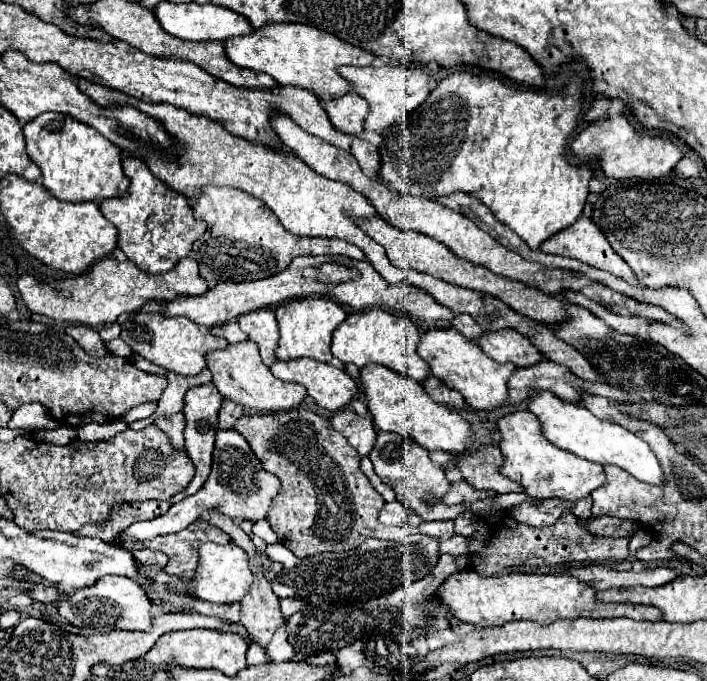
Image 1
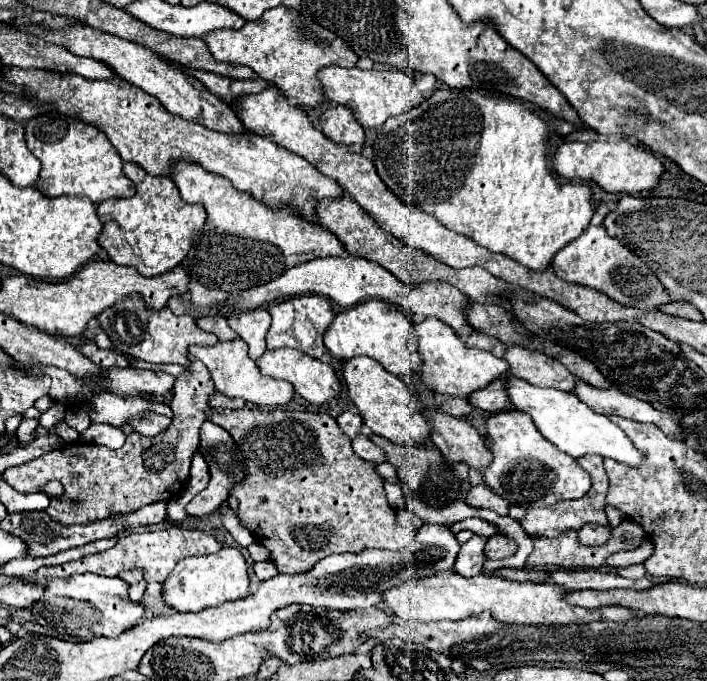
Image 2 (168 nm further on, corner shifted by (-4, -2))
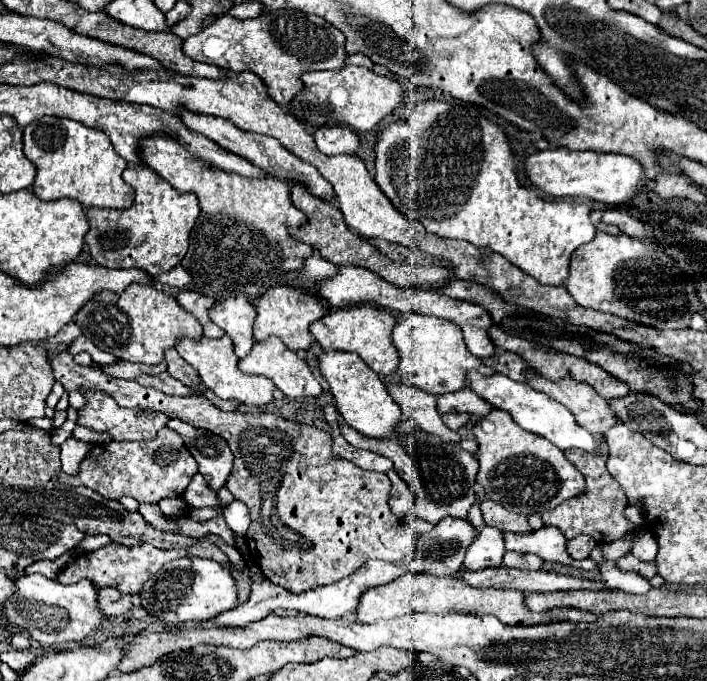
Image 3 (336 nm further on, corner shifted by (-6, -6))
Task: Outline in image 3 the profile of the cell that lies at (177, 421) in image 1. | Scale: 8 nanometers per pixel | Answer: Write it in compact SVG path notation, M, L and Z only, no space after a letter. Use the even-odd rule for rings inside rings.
M81 390L85 396L87 396L87 406L79 410L79 424L87 426L87 428L93 428L93 430L105 430L113 436L113 440L153 440L157 436L157 432L167 424L167 416L165 414L159 414L159 412L151 412L151 410L139 410L139 408L121 408L115 404L115 400L103 392L85 392Z

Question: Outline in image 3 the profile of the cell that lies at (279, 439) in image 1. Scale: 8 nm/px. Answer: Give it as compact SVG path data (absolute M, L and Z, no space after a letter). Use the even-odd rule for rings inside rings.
M53 342L45 344L45 352L47 356L51 356L49 364L53 368L55 380L63 384L65 392L77 392L81 388L91 390L91 392L99 390L115 398L115 402L121 408L141 408L141 410L163 412L169 418L179 418L191 426L205 428L227 440L231 452L235 454L235 466L227 480L227 488L237 500L245 502L249 508L251 526L247 530L247 544L249 544L251 560L261 568L263 576L271 580L273 584L279 584L293 594L301 594L305 590L311 590L323 584L333 584L349 576L371 558L399 562L415 548L417 536L407 534L405 522L399 520L389 508L391 482L387 474L369 472L369 470L357 468L351 460L337 458L333 452L331 432L309 426L309 424L285 420L275 414L223 412L215 408L203 394L167 396L153 388L145 388L137 384L135 380L111 378L103 374L97 366L79 366L67 348L63 352L57 352Z

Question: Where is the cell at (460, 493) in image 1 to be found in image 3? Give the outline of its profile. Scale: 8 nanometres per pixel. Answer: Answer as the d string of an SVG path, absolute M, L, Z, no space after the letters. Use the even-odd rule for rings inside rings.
M483 498L481 512L483 512L483 520L485 520L487 526L495 526L499 530L509 530L509 532L517 532L517 534L531 532L529 524L527 524L527 518L523 514L509 512L489 498Z

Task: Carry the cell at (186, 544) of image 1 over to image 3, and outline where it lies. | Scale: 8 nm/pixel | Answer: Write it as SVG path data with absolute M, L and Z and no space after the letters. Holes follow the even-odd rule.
M141 542L137 546L121 546L121 544L107 544L105 548L99 548L95 552L85 552L81 556L77 556L61 574L59 574L59 582L61 584L75 584L81 578L89 578L93 580L93 584L97 584L99 588L103 586L117 586L121 588L121 592L129 592L129 594L139 594L143 584L157 574L167 562L179 560L179 558L187 558L187 550L161 550L155 548L153 544Z

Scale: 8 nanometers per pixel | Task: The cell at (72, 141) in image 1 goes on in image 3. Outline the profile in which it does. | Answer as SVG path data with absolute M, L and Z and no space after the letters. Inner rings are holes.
M45 116L35 120L23 130L23 152L37 166L33 192L41 200L73 198L85 208L129 208L135 198L135 190L123 182L121 172L127 162L115 152L111 140L101 132L87 128L81 122L57 116Z

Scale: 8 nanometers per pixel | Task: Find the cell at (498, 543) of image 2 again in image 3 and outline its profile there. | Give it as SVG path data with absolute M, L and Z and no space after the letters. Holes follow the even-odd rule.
M505 552L503 566L509 568L521 568L521 570L541 570L543 560L535 554L523 554L523 552Z

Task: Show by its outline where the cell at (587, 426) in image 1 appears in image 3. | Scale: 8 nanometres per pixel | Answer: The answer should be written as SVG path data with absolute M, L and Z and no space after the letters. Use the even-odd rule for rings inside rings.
M473 372L473 374L469 374L469 388L475 390L481 398L485 398L495 408L509 412L521 428L547 438L549 442L553 442L563 452L575 450L575 448L583 450L583 452L589 452L589 454L603 452L605 442L597 440L597 436L591 434L587 428L581 428L575 422L575 416L571 414L571 410L567 410L563 404L559 404L551 396L529 388L525 382L513 382L509 376L499 374L499 372L493 374L493 376L481 376L479 372Z

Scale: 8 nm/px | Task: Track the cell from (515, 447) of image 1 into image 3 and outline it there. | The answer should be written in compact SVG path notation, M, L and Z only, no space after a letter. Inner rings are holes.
M491 410L491 414L475 424L473 432L479 444L477 482L485 488L487 498L503 508L529 516L557 508L565 500L577 498L585 492L583 474L565 458L565 454L549 440L525 432L513 422L513 418L509 418L509 412Z

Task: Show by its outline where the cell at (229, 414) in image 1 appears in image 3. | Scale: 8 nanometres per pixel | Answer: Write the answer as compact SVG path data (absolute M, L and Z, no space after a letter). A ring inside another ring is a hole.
M207 390L205 396L207 396L207 400L209 400L213 406L217 406L219 410L225 410L225 412L229 412L229 410L237 410L239 404L241 404L239 400L221 400L221 398L215 396L213 390Z

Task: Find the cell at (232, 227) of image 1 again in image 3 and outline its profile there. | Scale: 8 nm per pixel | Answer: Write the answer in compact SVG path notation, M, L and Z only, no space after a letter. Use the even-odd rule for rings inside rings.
M163 134L143 140L143 162L163 176L177 192L193 192L199 198L199 226L191 234L189 252L181 266L191 274L193 286L215 300L227 296L247 296L251 304L259 302L263 292L273 288L273 276L295 272L313 254L313 246L295 240L289 228L307 224L307 216L291 202L289 184L281 180L249 180L233 172L217 170L199 158L193 158L181 144Z

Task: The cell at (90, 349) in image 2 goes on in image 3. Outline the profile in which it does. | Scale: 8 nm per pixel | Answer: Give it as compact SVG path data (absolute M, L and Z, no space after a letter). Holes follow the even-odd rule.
M117 362L117 364L109 364L101 368L107 376L113 378L129 378L135 380L139 374L161 374L167 370L167 364L161 362L157 366L147 366L147 364L135 364L135 362Z

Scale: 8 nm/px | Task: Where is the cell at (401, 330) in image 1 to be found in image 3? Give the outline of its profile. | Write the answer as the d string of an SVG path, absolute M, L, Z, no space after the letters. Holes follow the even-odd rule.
M353 306L345 310L337 310L327 314L323 320L311 324L311 334L321 344L323 350L333 352L355 352L359 354L377 374L391 376L399 370L399 352L393 346L391 334L397 326L395 316L389 310L381 310L375 306Z

